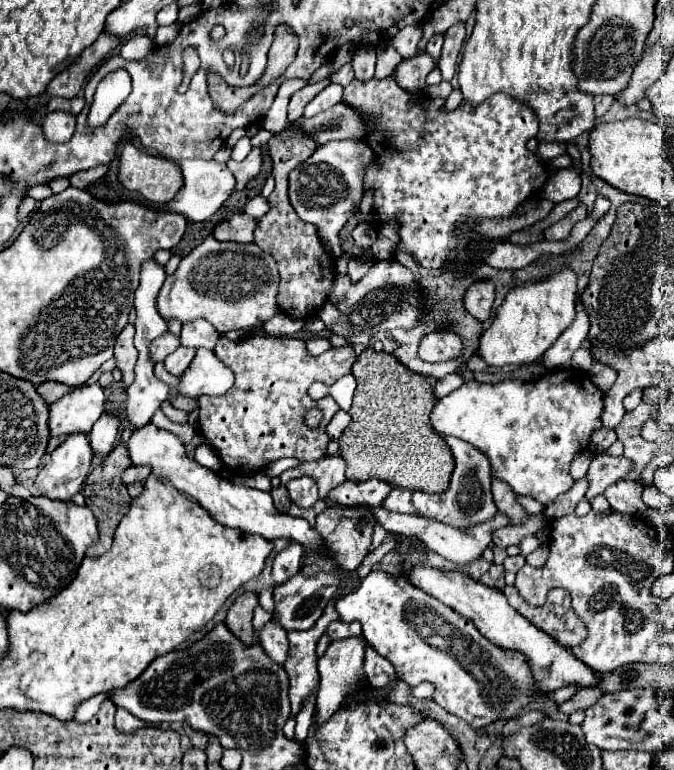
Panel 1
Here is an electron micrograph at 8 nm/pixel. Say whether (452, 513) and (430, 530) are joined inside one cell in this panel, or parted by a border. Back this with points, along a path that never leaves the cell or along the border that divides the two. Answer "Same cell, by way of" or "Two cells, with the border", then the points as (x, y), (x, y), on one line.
Two cells, with the border (416, 513), (422, 517), (441, 521), (458, 529), (467, 529), (474, 525), (482, 524), (484, 521), (489, 521), (492, 517), (495, 517), (497, 512)

